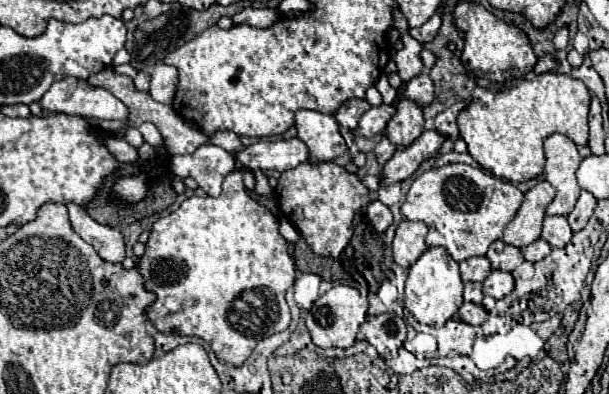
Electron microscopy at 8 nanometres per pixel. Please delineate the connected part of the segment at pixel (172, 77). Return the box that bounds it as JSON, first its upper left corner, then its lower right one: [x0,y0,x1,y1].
[150,65,178,103]

